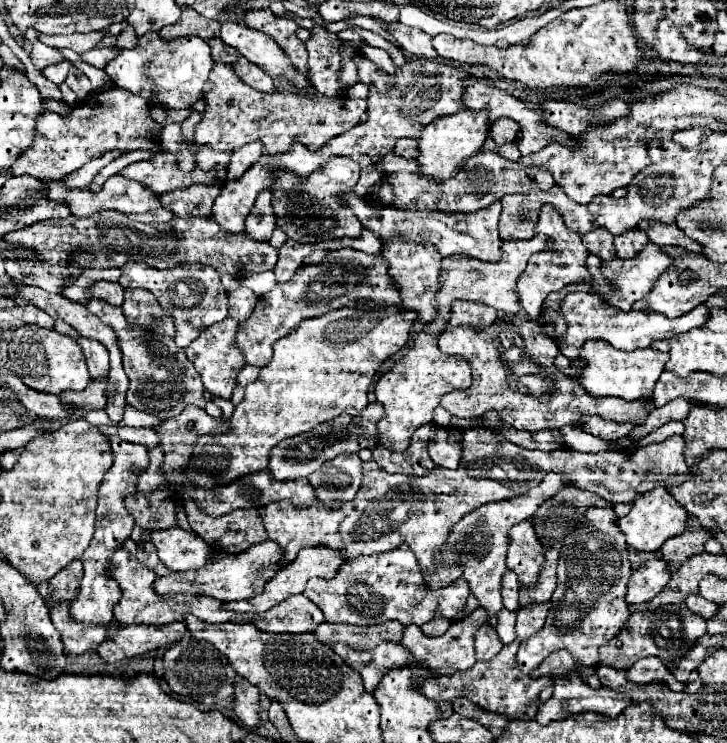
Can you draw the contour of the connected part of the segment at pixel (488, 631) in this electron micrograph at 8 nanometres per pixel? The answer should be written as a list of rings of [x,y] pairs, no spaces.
[[[480,628],[476,636],[476,660],[490,660],[494,658],[504,644],[500,642],[494,628]]]

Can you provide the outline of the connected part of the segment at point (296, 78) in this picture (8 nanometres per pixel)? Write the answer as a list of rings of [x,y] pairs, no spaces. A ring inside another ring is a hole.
[[[226,20],[220,22],[220,38],[228,46],[244,54],[248,60],[264,68],[272,78],[288,78],[298,88],[308,86],[308,80],[300,76],[300,72],[296,72],[290,58],[282,52],[282,48],[278,48],[278,44],[270,36],[246,28],[244,24]]]

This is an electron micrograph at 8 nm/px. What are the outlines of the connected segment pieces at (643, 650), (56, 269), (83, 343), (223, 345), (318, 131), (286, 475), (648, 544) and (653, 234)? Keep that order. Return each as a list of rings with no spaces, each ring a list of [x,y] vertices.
[[[666,604],[654,612],[634,612],[626,622],[626,628],[600,648],[600,666],[628,670],[634,662],[646,656],[658,656],[664,664],[674,664],[688,654],[694,642],[706,634],[706,620],[690,612],[684,604]]]
[[[106,210],[106,212],[96,212],[94,216],[88,218],[64,218],[64,220],[44,220],[44,222],[36,222],[28,228],[10,232],[4,236],[6,242],[10,242],[10,246],[26,246],[26,248],[34,248],[38,250],[38,260],[42,260],[42,267],[36,270],[23,270],[23,277],[20,281],[30,286],[38,286],[46,292],[54,292],[58,294],[60,288],[66,284],[66,278],[72,276],[72,264],[80,266],[80,268],[116,268],[116,266],[124,266],[130,260],[138,260],[144,264],[150,264],[154,268],[174,268],[178,264],[194,264],[194,262],[202,262],[212,266],[214,270],[218,270],[220,274],[234,274],[236,278],[246,278],[250,274],[258,274],[264,270],[272,270],[278,258],[278,250],[270,244],[270,242],[258,242],[252,240],[246,232],[240,234],[230,234],[224,232],[218,222],[214,218],[174,218],[168,224],[140,224],[130,220],[124,212],[116,212],[116,210]]]
[[[78,336],[78,344],[86,356],[86,364],[92,378],[102,378],[108,372],[108,352],[106,346],[98,340],[90,340],[84,336]]]
[[[228,316],[226,320],[222,320],[218,324],[212,324],[210,328],[202,330],[202,334],[186,348],[186,356],[194,364],[196,372],[200,374],[200,378],[204,382],[204,388],[212,396],[220,396],[220,398],[226,398],[226,400],[230,400],[232,390],[236,386],[236,376],[238,376],[240,368],[246,364],[244,356],[242,356],[242,352],[238,350],[238,344],[236,344],[238,324],[240,324],[238,320]]]
[[[214,64],[208,82],[204,84],[204,98],[208,106],[202,122],[196,126],[194,142],[232,152],[252,140],[262,140],[264,154],[284,152],[294,140],[306,144],[310,150],[318,150],[330,138],[356,126],[366,112],[366,100],[328,100],[284,86],[276,88],[272,94],[258,92],[242,82],[230,64]]]
[[[372,402],[360,412],[358,416],[340,414],[334,420],[322,422],[312,432],[306,432],[302,436],[294,436],[290,440],[284,440],[282,444],[274,446],[274,452],[270,452],[270,464],[268,470],[278,480],[290,480],[290,478],[306,478],[312,472],[316,472],[326,460],[336,458],[338,454],[356,454],[362,448],[376,448],[378,446],[378,422],[384,416],[384,406],[378,402]]]
[[[656,486],[656,488],[652,488],[650,492],[644,492],[644,494],[634,502],[632,510],[630,510],[624,518],[618,518],[616,524],[618,524],[618,528],[624,532],[626,542],[628,542],[632,548],[642,550],[642,552],[658,552],[668,538],[680,536],[680,534],[684,532],[686,520],[688,520],[688,512],[684,510],[684,506],[678,504],[678,502],[674,500],[674,496],[670,496],[670,494],[666,492],[666,488]]]
[[[642,220],[642,224],[638,224],[638,228],[642,228],[648,238],[658,244],[658,246],[666,246],[666,244],[676,244],[676,246],[684,246],[690,252],[702,252],[702,244],[698,244],[696,240],[690,240],[676,224],[662,224],[656,220]]]

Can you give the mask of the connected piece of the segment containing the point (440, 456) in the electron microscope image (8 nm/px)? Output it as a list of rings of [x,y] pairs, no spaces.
[[[438,428],[436,436],[430,440],[428,452],[434,460],[436,466],[442,468],[458,468],[460,462],[460,442],[462,442],[462,432],[454,428]]]

